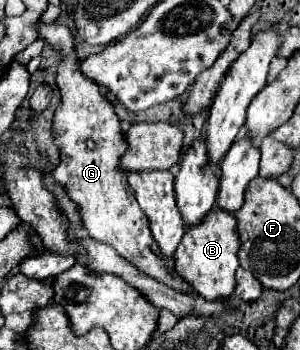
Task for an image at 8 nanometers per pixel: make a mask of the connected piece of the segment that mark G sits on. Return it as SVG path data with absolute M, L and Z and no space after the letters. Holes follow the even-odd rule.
M38 21L36 27L38 39L60 53L62 59L56 69L56 85L60 89L62 103L52 119L52 133L54 143L60 149L60 163L52 171L52 177L56 179L56 183L64 185L70 199L78 203L82 225L90 237L114 247L120 257L128 257L128 261L132 261L132 265L136 265L140 273L156 277L156 281L170 285L172 289L190 293L190 285L186 285L186 281L174 273L170 263L160 257L158 245L148 227L148 217L138 207L138 201L126 181L126 173L120 171L120 157L128 147L124 131L120 127L120 119L114 113L114 105L102 93L100 85L82 75L72 31L68 29L68 25L62 25L58 21ZM86 139L92 139L96 147L88 149Z

